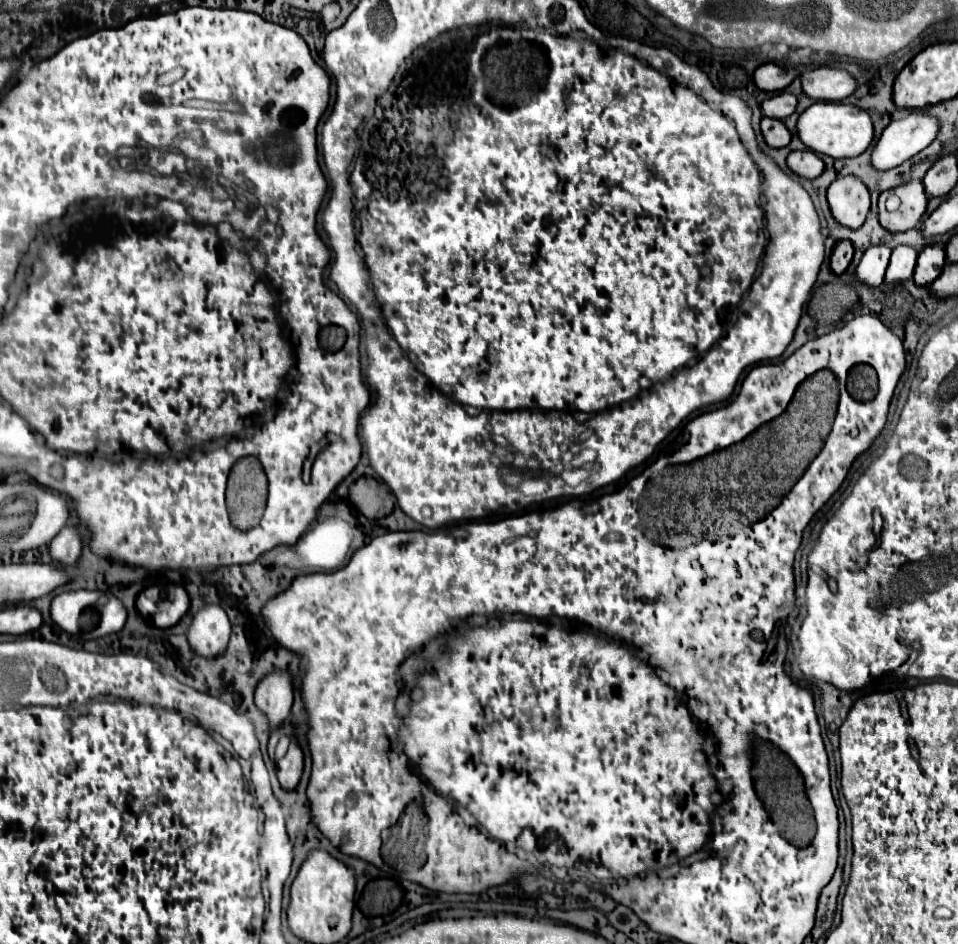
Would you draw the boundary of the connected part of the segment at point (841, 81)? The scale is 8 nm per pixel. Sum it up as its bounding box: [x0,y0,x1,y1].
[800,68,856,102]

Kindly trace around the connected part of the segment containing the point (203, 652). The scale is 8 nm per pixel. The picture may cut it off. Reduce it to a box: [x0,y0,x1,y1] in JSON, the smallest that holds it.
[188,606,230,658]

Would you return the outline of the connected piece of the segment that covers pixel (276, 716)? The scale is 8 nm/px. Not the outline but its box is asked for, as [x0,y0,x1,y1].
[254,672,292,730]

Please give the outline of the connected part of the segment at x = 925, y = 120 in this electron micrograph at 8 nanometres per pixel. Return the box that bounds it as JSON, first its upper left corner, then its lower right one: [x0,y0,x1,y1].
[870,112,938,170]

